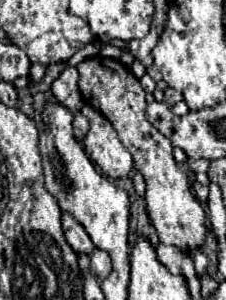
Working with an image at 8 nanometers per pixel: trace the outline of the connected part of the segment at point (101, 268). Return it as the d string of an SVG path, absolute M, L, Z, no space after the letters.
M95 249L91 253L91 273L97 277L97 281L103 281L111 273L111 257L103 249Z

